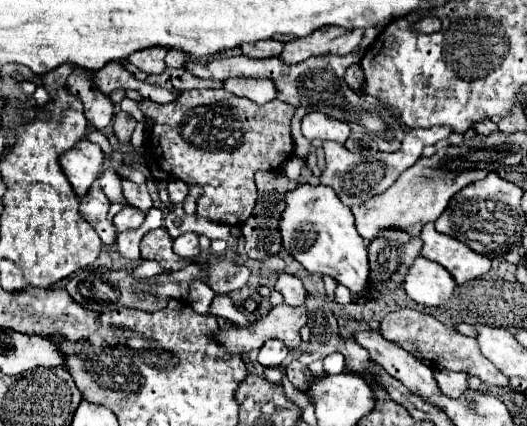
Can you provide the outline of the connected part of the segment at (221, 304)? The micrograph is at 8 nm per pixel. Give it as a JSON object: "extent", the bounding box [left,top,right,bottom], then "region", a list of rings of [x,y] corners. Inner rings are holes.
{"extent":[210,295,250,325],"region":[[[216,295],[212,305],[210,305],[210,313],[222,319],[228,319],[236,325],[250,325],[250,321],[246,321],[246,315],[230,301],[230,297],[226,295]]]}

